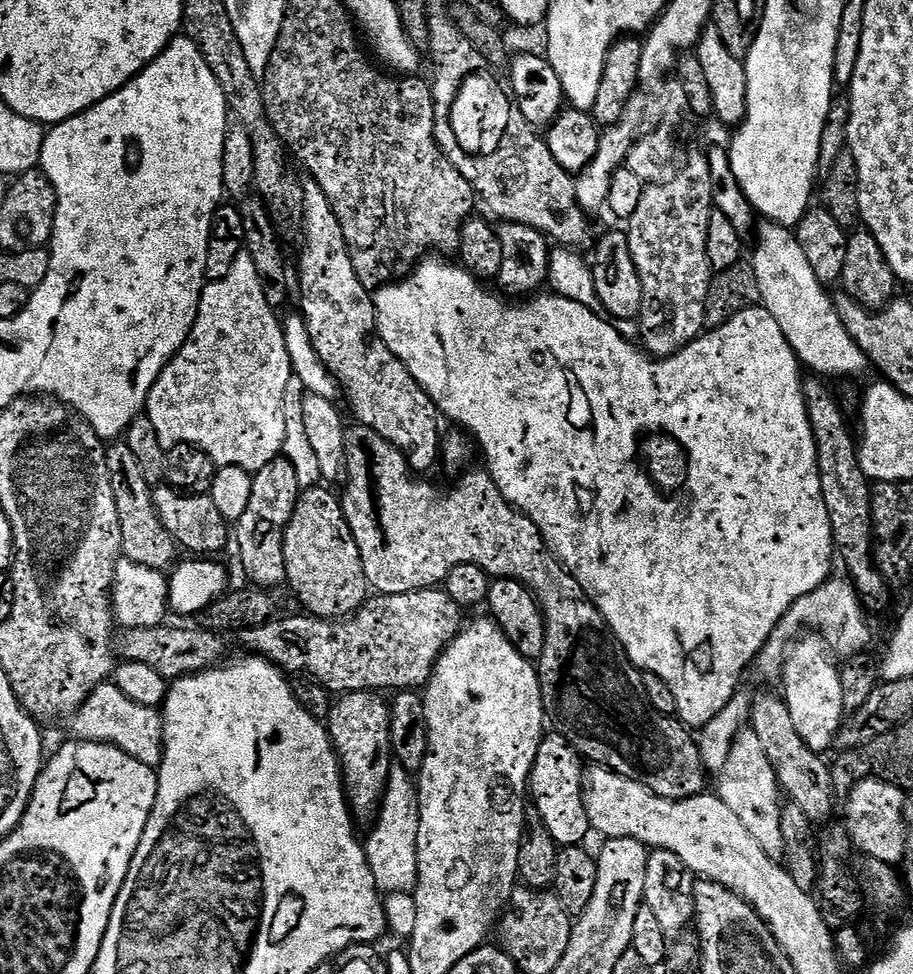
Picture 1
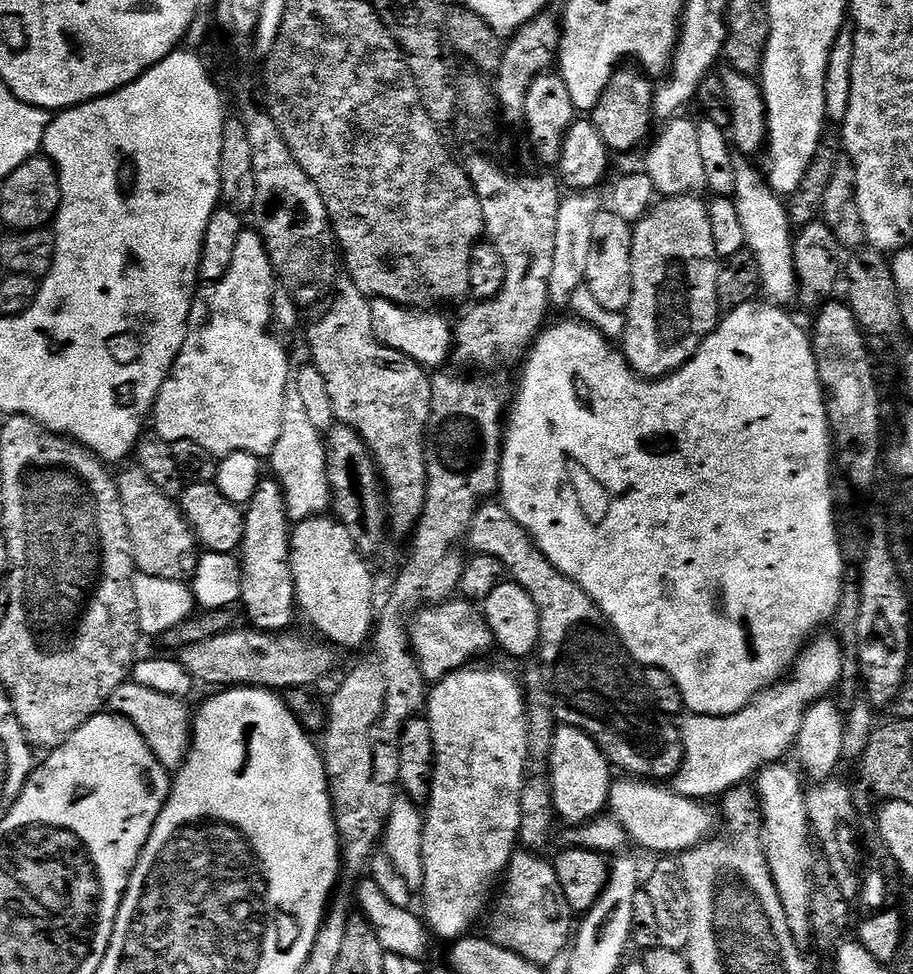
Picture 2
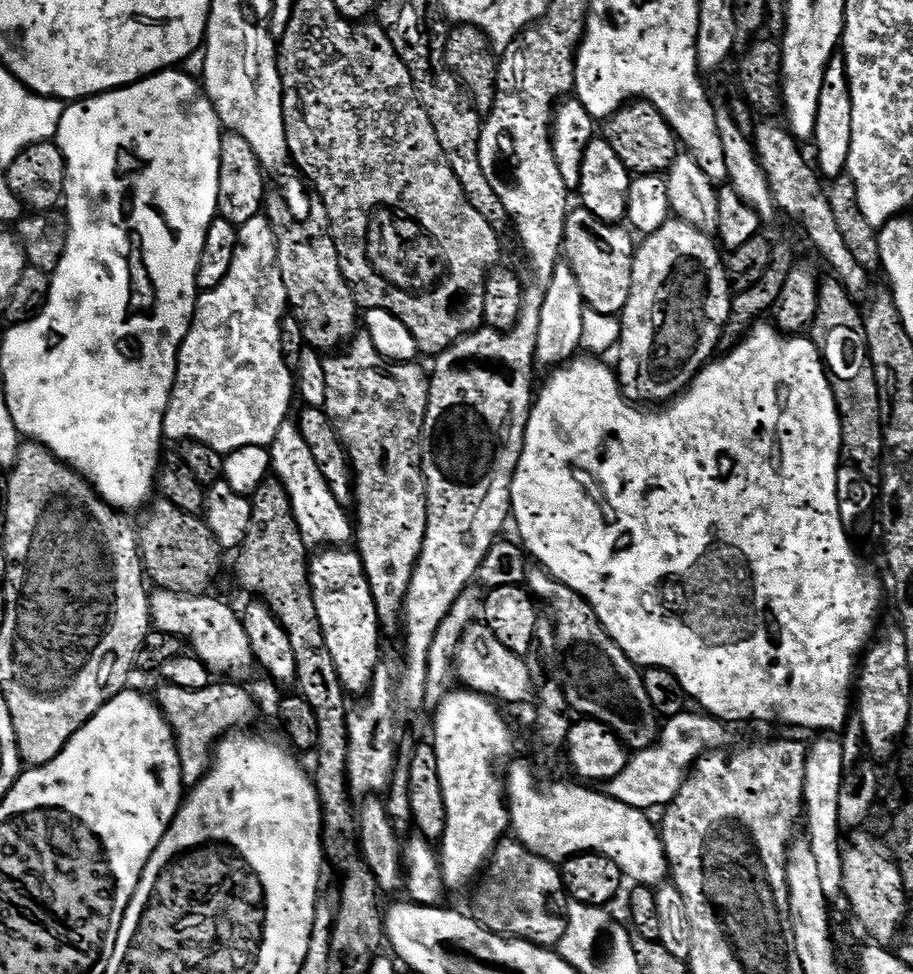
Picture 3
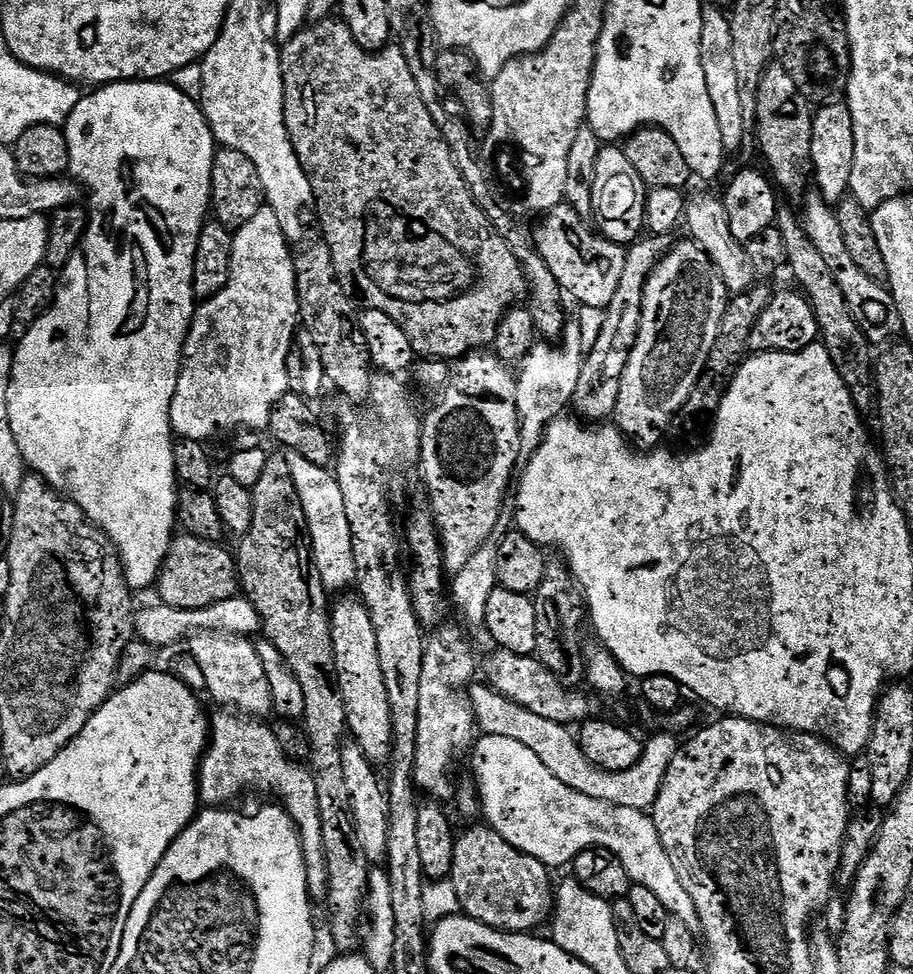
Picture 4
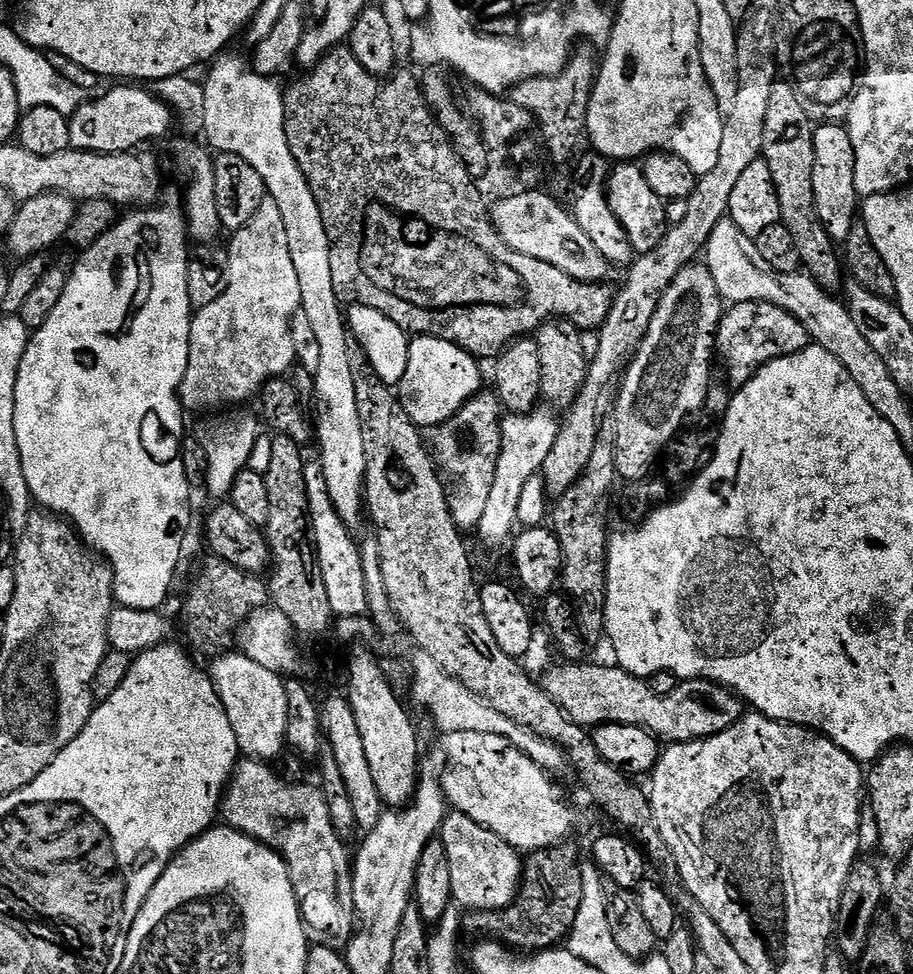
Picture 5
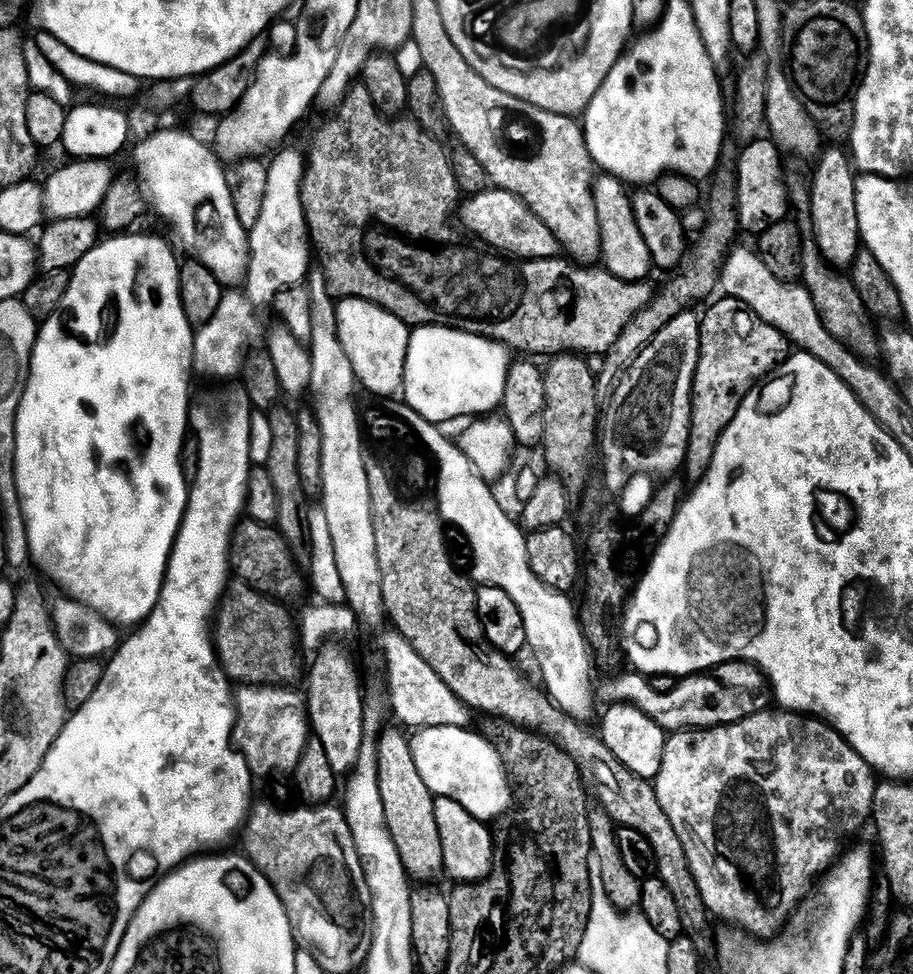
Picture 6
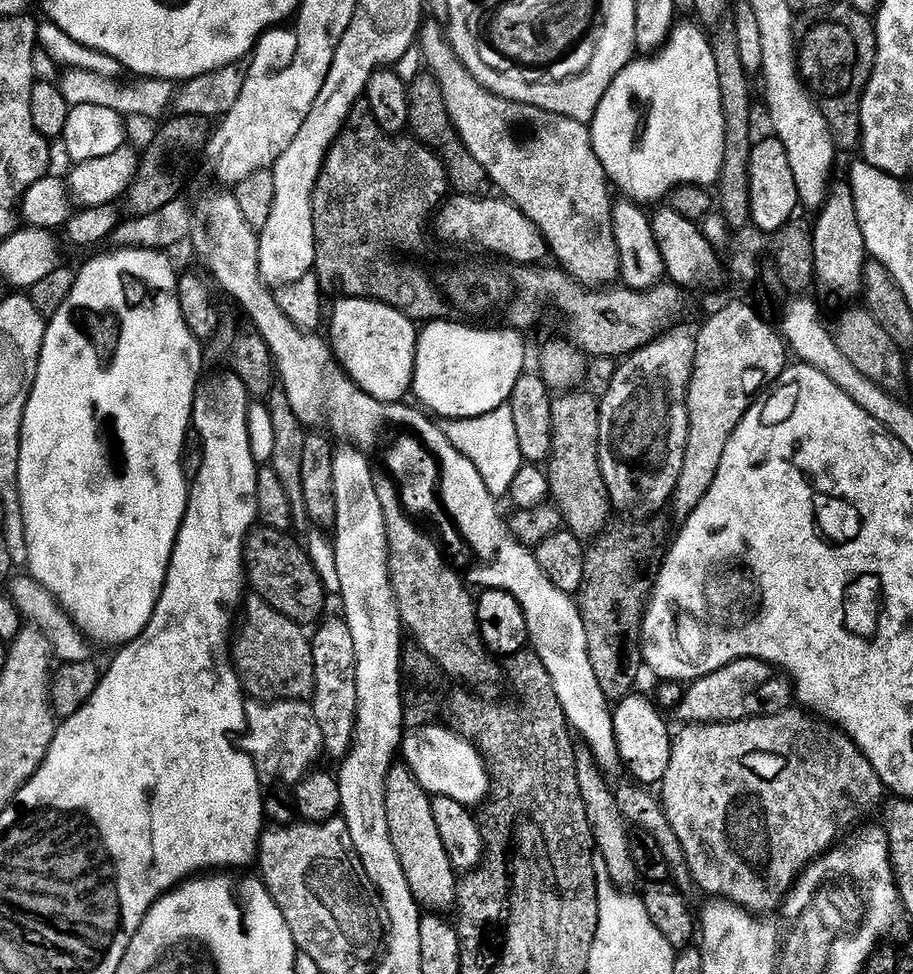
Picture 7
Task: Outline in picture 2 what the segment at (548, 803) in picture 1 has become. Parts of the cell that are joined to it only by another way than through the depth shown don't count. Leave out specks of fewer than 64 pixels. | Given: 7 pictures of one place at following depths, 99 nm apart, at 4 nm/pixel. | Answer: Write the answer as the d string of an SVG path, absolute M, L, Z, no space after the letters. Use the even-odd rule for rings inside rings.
M565 725L557 727L549 755L548 775L557 817L564 820L567 827L589 823L605 811L609 790L614 783L614 770L598 745L584 731Z

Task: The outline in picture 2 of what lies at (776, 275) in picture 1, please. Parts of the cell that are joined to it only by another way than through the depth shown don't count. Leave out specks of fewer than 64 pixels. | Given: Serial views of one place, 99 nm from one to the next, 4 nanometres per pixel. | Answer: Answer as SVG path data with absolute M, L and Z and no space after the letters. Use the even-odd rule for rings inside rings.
M737 159L734 164L734 201L742 234L745 235L745 245L756 259L763 295L777 306L788 306L798 296L796 267L792 257L794 229L788 221L788 209L785 201L772 191L761 169L759 172L754 165L744 160L747 159Z

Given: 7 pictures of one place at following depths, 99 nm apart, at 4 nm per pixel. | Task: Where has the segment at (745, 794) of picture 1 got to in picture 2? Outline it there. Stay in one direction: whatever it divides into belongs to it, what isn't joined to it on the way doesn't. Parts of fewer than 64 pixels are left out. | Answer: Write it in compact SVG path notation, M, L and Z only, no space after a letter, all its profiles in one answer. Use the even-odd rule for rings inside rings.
M777 762L761 768L754 780L754 791L758 797L758 807L762 817L762 847L764 857L768 860L770 874L774 878L774 886L778 890L778 898L782 898L782 910L786 910L786 922L790 922L790 930L798 942L810 936L811 924L811 894L812 894L812 844L808 841L810 825L807 816L806 788L800 785L796 772L787 768L787 763Z

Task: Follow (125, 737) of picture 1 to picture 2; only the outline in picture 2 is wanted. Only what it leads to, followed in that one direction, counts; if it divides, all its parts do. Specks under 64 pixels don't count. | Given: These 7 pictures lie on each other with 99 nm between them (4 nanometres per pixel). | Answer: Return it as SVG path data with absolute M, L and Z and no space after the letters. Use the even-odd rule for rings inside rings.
M127 680L115 690L108 706L115 715L125 716L131 721L142 734L146 746L150 746L154 758L162 762L162 766L169 774L175 774L186 762L188 750L192 747L194 718L192 710L189 710L186 704L183 699L156 692L146 686L138 685L133 680Z

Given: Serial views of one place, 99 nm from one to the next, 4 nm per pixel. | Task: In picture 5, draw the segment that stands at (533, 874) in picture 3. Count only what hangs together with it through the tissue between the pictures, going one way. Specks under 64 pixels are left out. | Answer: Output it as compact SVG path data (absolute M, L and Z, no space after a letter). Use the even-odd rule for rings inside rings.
M455 810L447 813L438 839L449 855L452 899L461 909L500 914L516 903L524 874L522 856L517 849L474 822L474 818Z

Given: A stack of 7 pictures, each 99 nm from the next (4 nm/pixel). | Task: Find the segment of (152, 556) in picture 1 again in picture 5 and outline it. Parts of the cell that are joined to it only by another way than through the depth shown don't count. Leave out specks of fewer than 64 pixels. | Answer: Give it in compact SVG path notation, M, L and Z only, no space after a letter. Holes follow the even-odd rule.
M208 558L184 600L188 640L194 647L201 648L208 658L227 653L233 647L234 633L247 620L249 611L267 608L269 604L268 585L257 573L243 572L230 566L230 562Z

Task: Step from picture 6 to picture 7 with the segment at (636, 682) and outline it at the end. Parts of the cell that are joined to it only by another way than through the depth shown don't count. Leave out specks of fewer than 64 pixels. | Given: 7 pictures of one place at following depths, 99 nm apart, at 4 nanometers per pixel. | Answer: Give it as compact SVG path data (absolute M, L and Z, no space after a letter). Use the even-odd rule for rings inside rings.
M735 660L687 685L678 714L691 724L723 724L730 720L751 720L753 716L773 716L789 711L794 700L794 684L780 668L765 660Z

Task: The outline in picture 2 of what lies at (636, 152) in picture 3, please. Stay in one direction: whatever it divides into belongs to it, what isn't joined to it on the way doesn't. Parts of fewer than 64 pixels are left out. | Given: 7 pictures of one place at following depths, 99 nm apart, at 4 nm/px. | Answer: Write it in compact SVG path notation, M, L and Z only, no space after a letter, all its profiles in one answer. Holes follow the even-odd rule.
M621 66L613 72L602 98L593 106L590 113L594 130L602 134L602 142L606 142L609 153L632 152L648 135L653 135L653 95L653 81L639 67Z

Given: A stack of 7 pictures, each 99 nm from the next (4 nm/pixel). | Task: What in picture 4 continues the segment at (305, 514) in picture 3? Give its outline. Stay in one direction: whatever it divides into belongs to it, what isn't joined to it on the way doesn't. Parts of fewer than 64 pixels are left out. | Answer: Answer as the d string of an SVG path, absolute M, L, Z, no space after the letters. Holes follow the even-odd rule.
M287 451L285 453L293 475L294 486L302 501L306 513L309 536L311 538L312 555L316 557L316 565L323 586L330 594L355 585L357 571L354 565L353 539L350 537L350 522L347 521L346 506L343 505L341 487L338 486L335 473L329 469L315 466L300 454Z

